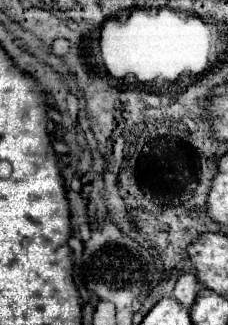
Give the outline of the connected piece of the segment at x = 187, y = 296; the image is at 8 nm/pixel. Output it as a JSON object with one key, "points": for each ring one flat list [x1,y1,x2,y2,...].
{"points":[[186,273,186,275,182,275,182,277,176,281,174,299,176,299,178,303,182,303,184,309,190,309,190,307,192,307,192,303,196,301,196,293,198,293,196,275]]}

